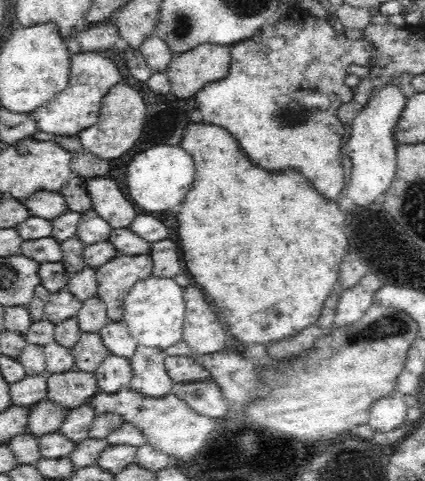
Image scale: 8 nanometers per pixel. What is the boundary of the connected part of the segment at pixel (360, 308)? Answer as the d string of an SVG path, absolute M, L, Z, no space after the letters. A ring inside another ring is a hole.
M360 283L343 289L337 299L338 309L336 309L333 328L339 330L340 327L348 327L358 322L372 306L373 294Z

